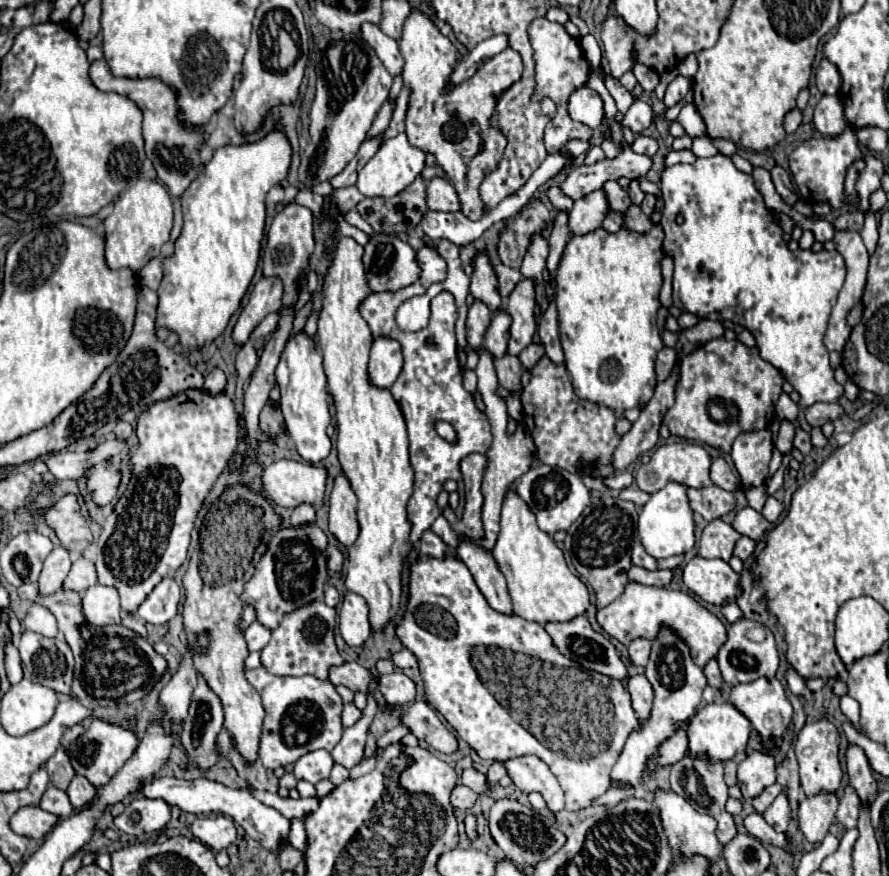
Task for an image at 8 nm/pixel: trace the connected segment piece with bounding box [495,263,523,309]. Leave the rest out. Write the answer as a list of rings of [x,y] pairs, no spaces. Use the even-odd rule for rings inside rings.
[[[499,263],[495,267],[495,273],[499,277],[499,293],[501,293],[501,299],[503,299],[503,309],[507,305],[507,299],[509,299],[509,293],[515,289],[515,285],[519,281],[523,281],[523,275],[519,269],[513,269],[513,267],[507,267],[503,263]]]

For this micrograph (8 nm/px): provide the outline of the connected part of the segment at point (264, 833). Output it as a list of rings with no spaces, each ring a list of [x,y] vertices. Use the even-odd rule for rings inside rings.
[[[157,777],[143,781],[141,787],[135,791],[139,797],[145,799],[165,799],[169,805],[177,805],[185,813],[193,815],[209,815],[209,813],[225,813],[233,817],[237,825],[241,825],[253,839],[257,839],[263,847],[269,851],[275,851],[279,841],[283,841],[283,847],[287,845],[287,831],[289,831],[289,819],[285,819],[279,811],[273,807],[263,805],[259,799],[255,799],[249,791],[235,791],[229,789],[217,781],[211,779],[177,779],[177,777]]]

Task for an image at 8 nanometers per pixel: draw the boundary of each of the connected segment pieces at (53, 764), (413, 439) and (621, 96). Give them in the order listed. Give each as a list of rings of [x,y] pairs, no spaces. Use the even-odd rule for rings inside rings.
[[[63,747],[57,749],[57,753],[45,763],[45,769],[49,773],[49,781],[53,787],[57,787],[61,791],[69,789],[69,783],[75,777],[75,771],[73,771],[73,767],[69,763],[69,755]]]
[[[423,247],[417,251],[417,259],[423,267],[423,275],[411,287],[395,293],[371,293],[359,307],[363,319],[371,327],[375,337],[387,335],[401,343],[403,347],[403,369],[397,381],[391,387],[393,399],[401,407],[401,413],[407,423],[409,431],[409,457],[411,467],[415,471],[415,491],[407,503],[411,535],[409,541],[417,543],[421,533],[433,525],[433,521],[441,515],[437,507],[437,495],[443,489],[447,479],[461,479],[459,461],[469,453],[485,453],[491,445],[491,431],[485,413],[481,413],[473,401],[473,395],[463,389],[463,371],[457,361],[457,343],[455,343],[455,321],[457,321],[457,307],[455,299],[449,291],[441,291],[437,297],[431,299],[431,317],[429,325],[415,333],[405,333],[395,323],[397,307],[411,299],[413,295],[425,295],[429,285],[437,281],[445,281],[447,277],[447,263],[433,247]],[[437,421],[447,421],[457,431],[457,443],[449,445],[441,439],[435,431]]]
[[[603,73],[603,83],[605,83],[605,87],[609,89],[611,97],[615,99],[617,109],[619,109],[619,111],[627,111],[627,109],[631,107],[631,103],[633,103],[633,95],[631,95],[611,73]]]

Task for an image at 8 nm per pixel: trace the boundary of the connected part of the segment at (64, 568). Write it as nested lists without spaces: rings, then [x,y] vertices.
[[[57,545],[45,559],[43,571],[39,575],[39,591],[43,591],[43,595],[57,591],[63,585],[69,569],[71,569],[71,555],[65,547]]]

